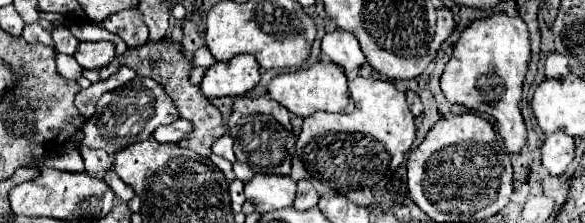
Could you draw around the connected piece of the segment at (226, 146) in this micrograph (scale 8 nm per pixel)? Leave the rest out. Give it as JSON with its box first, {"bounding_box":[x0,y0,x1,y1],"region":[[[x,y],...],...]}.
{"bounding_box":[213,134,237,162],"region":[[[229,134],[221,136],[221,138],[213,144],[213,154],[219,154],[219,156],[223,156],[223,158],[229,160],[229,162],[237,162],[237,158],[235,158],[235,154],[233,154],[233,138],[231,138]]]}

